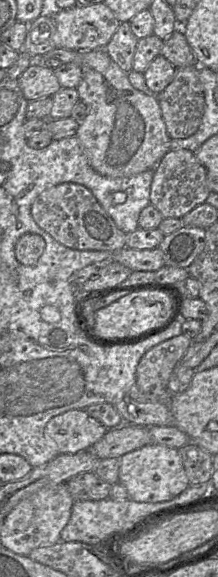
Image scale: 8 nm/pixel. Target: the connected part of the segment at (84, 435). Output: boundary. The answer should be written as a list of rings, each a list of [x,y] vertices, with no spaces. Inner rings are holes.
[[[83,409],[68,410],[51,418],[46,434],[57,445],[60,454],[74,454],[90,448],[108,431]]]

